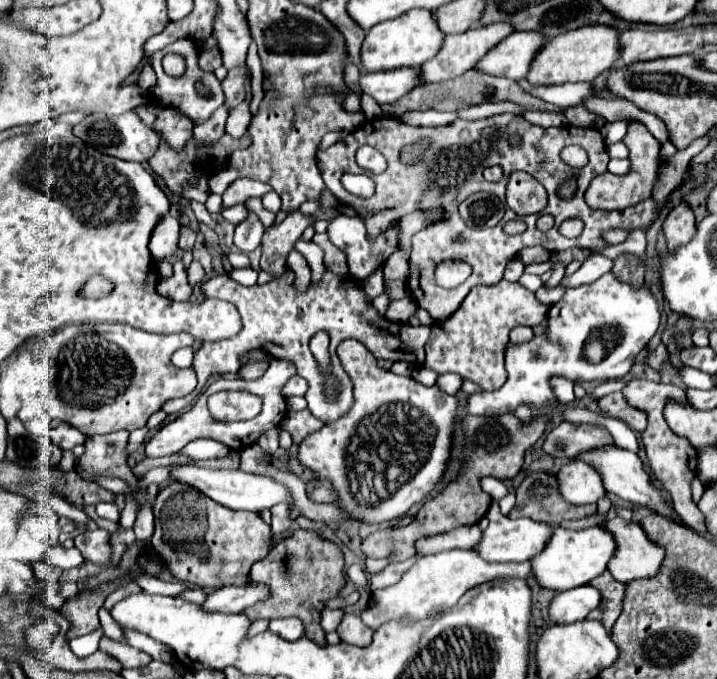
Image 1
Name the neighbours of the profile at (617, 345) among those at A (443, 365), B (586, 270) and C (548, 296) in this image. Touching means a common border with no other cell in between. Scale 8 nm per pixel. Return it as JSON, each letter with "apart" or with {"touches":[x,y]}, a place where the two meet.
{"A":{"touches":[506,372]},"B":{"touches":[590,282]},"C":{"touches":[560,298]}}

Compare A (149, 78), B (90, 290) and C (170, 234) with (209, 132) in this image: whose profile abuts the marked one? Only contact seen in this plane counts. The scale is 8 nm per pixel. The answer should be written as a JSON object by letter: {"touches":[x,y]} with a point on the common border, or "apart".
{"A":"apart","B":"apart","C":"apart"}

